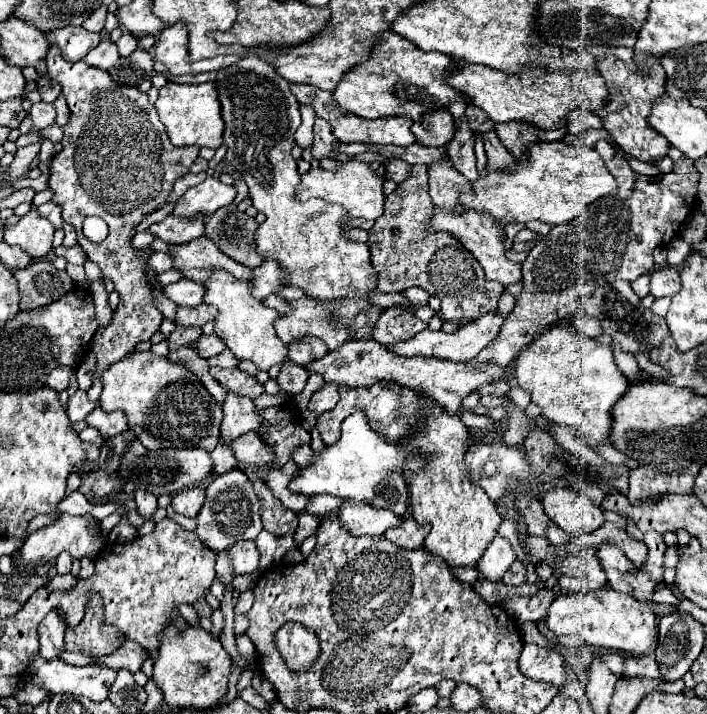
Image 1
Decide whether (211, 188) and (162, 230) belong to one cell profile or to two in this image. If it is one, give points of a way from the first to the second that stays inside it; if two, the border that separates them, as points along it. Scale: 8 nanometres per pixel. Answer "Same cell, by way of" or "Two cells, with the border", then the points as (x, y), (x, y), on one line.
Two cells, with the border (173, 213), (173, 216), (178, 216), (178, 219), (193, 219), (198, 218), (199, 216), (205, 217)

